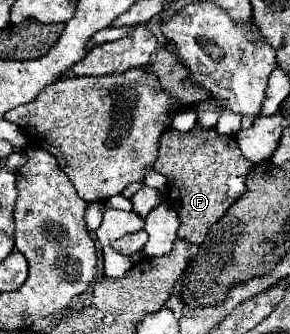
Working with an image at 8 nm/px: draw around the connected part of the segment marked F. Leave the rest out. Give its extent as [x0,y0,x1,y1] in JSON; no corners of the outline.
[154,124,254,244]

